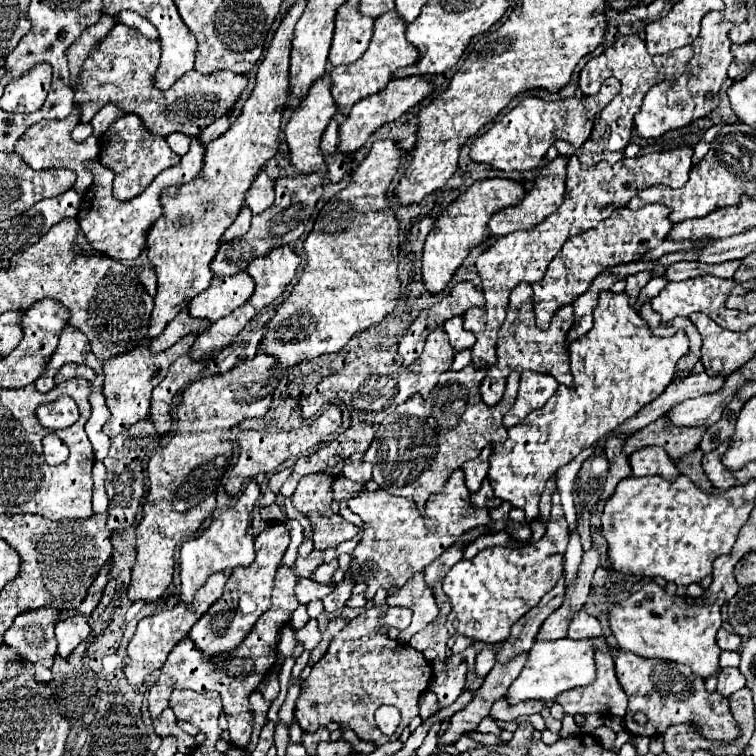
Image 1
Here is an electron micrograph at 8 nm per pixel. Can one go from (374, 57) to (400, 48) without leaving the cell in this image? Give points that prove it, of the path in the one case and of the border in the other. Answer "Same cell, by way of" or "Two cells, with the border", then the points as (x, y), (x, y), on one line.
Same cell, by way of (385, 47)

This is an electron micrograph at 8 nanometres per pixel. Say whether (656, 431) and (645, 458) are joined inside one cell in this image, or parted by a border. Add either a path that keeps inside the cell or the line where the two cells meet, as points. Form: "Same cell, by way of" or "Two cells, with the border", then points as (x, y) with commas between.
Two cells, with the border (628, 455), (641, 448), (658, 445), (658, 447), (663, 448), (667, 452), (672, 461), (675, 461)

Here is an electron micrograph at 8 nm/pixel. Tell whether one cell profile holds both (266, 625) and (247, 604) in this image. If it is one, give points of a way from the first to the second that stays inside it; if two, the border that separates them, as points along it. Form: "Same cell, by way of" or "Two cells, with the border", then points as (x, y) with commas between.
Two cells, with the border (236, 651), (240, 647), (241, 642), (249, 635), (249, 632), (252, 632), (259, 616), (270, 608), (275, 576)

